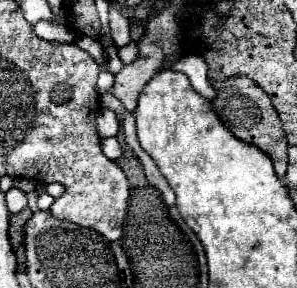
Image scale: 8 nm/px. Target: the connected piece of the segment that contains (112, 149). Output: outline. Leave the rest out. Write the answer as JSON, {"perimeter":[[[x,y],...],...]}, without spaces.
{"perimeter":[[[104,138],[102,140],[102,150],[104,150],[104,154],[108,158],[110,156],[122,156],[122,148],[120,148],[120,144],[118,144],[116,138]]]}

